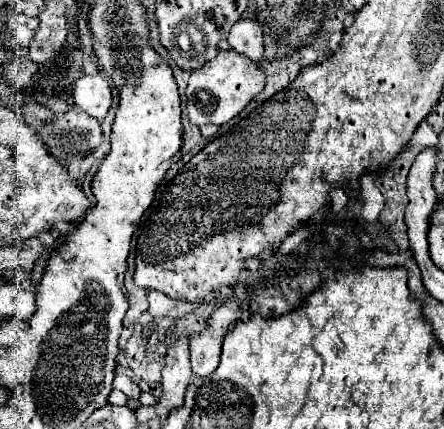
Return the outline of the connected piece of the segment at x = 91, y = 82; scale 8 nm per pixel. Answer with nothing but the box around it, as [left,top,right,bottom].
[73,74,113,120]

